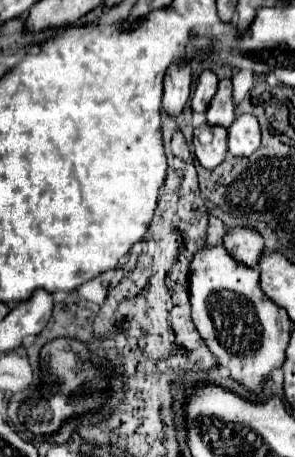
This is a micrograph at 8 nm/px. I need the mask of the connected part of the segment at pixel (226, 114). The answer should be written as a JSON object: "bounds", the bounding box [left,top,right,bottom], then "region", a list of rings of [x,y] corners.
{"bounds":[205,78,235,128],"region":[[[225,78],[219,82],[217,94],[209,102],[209,110],[205,112],[207,124],[211,126],[223,126],[229,128],[231,122],[235,120],[235,104],[231,98],[231,80]]]}

